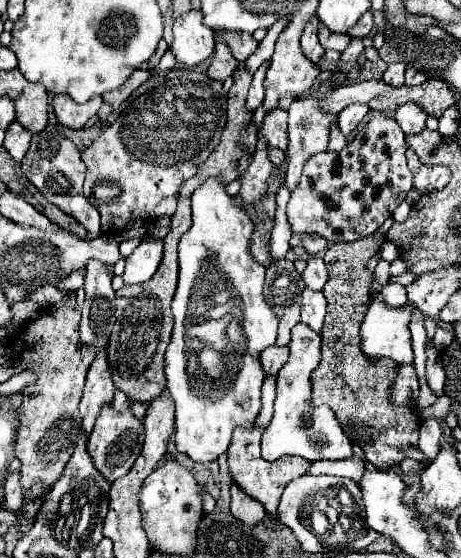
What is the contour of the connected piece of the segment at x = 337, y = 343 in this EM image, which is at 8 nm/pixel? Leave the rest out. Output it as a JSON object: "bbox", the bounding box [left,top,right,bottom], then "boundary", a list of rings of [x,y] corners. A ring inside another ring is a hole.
{"bbox":[312,219,424,469],"boundary":[[[388,219],[376,233],[380,235],[368,235],[364,239],[352,241],[352,243],[332,243],[326,249],[324,255],[324,263],[328,267],[328,281],[322,289],[326,301],[328,301],[328,313],[324,319],[324,327],[322,327],[322,361],[318,365],[318,369],[312,373],[312,403],[314,405],[328,405],[336,419],[340,421],[340,425],[344,427],[344,433],[348,435],[348,439],[354,445],[360,445],[366,453],[366,461],[370,461],[376,469],[390,469],[396,467],[402,459],[410,457],[416,461],[422,461],[424,455],[418,447],[418,429],[420,429],[420,413],[414,405],[394,405],[390,401],[390,391],[392,391],[392,383],[398,375],[398,363],[392,363],[392,359],[384,358],[378,361],[370,361],[368,357],[364,357],[360,353],[360,323],[366,315],[366,309],[370,305],[370,287],[372,287],[372,271],[368,271],[368,261],[374,255],[374,251],[378,251],[382,247],[382,243],[386,241],[386,231],[390,229],[394,221]]]}

